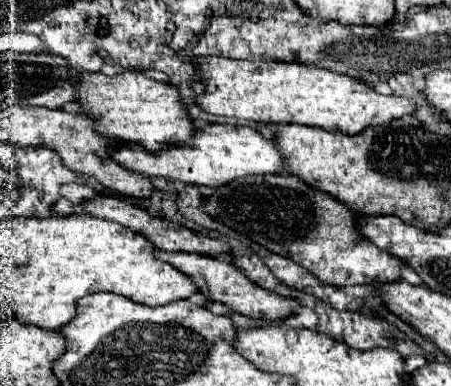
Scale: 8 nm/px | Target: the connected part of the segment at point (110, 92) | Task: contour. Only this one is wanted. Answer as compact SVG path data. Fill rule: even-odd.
M131 69L113 77L107 77L103 73L83 73L81 83L77 87L77 101L83 105L83 111L87 115L97 119L99 133L105 133L109 137L121 137L123 141L143 145L149 151L161 151L165 145L179 145L191 141L193 133L197 133L197 125L181 99L181 91L167 81L147 77L143 69Z

